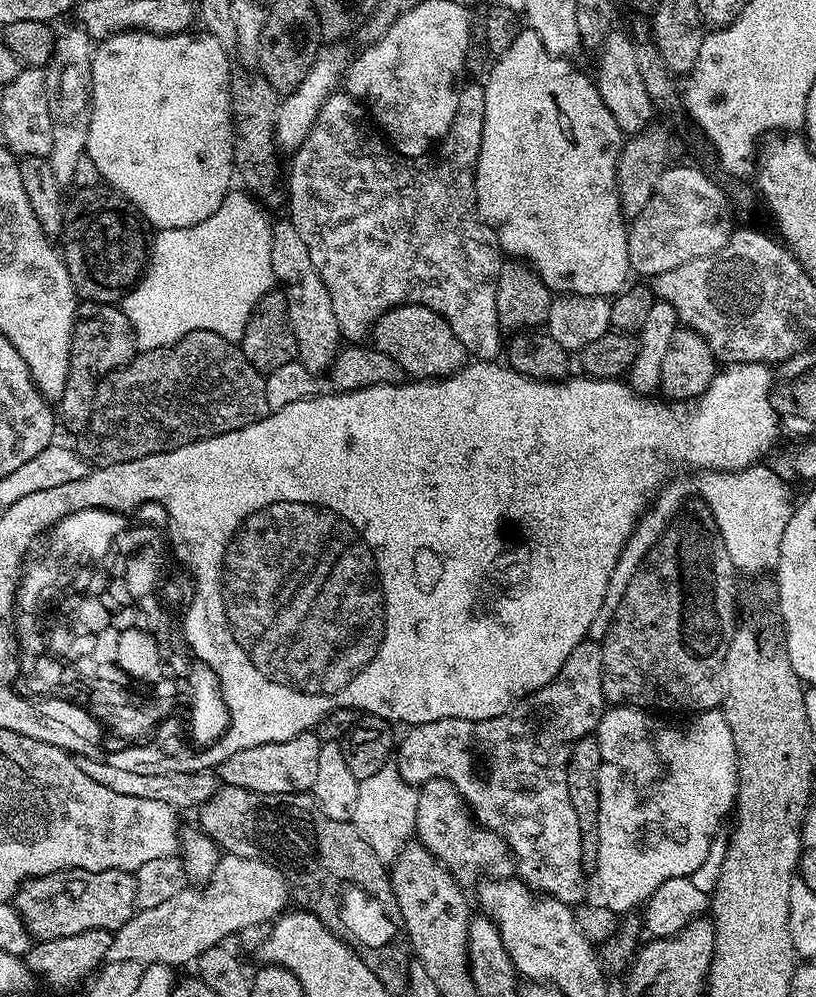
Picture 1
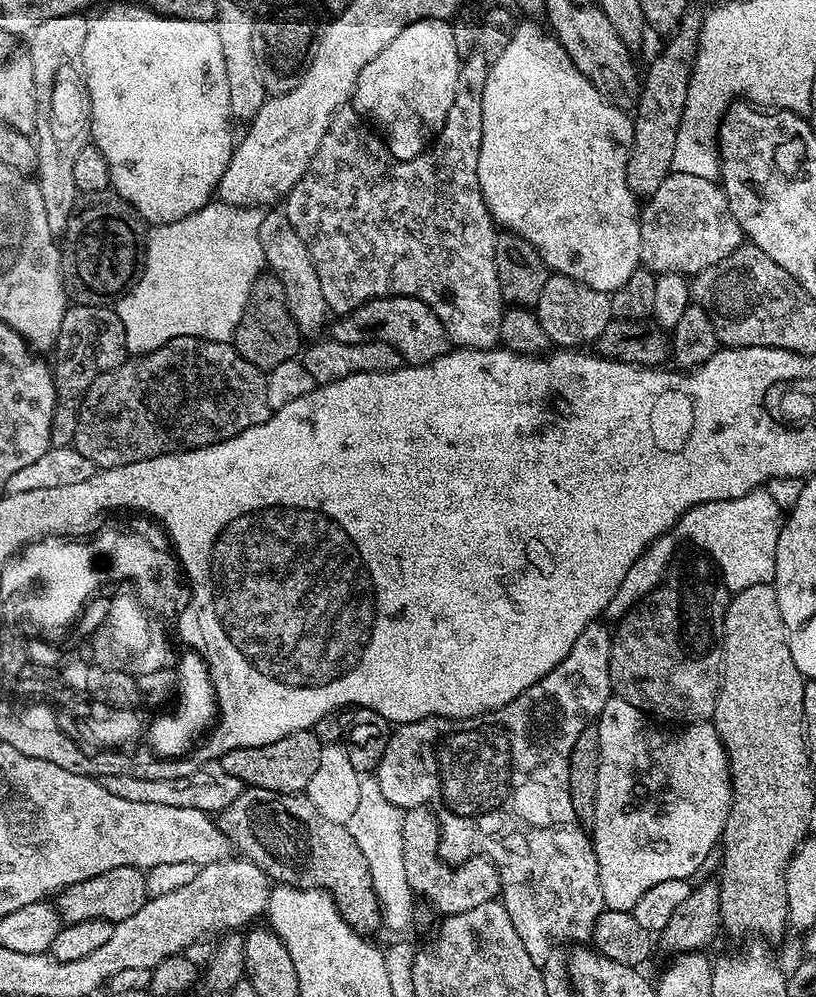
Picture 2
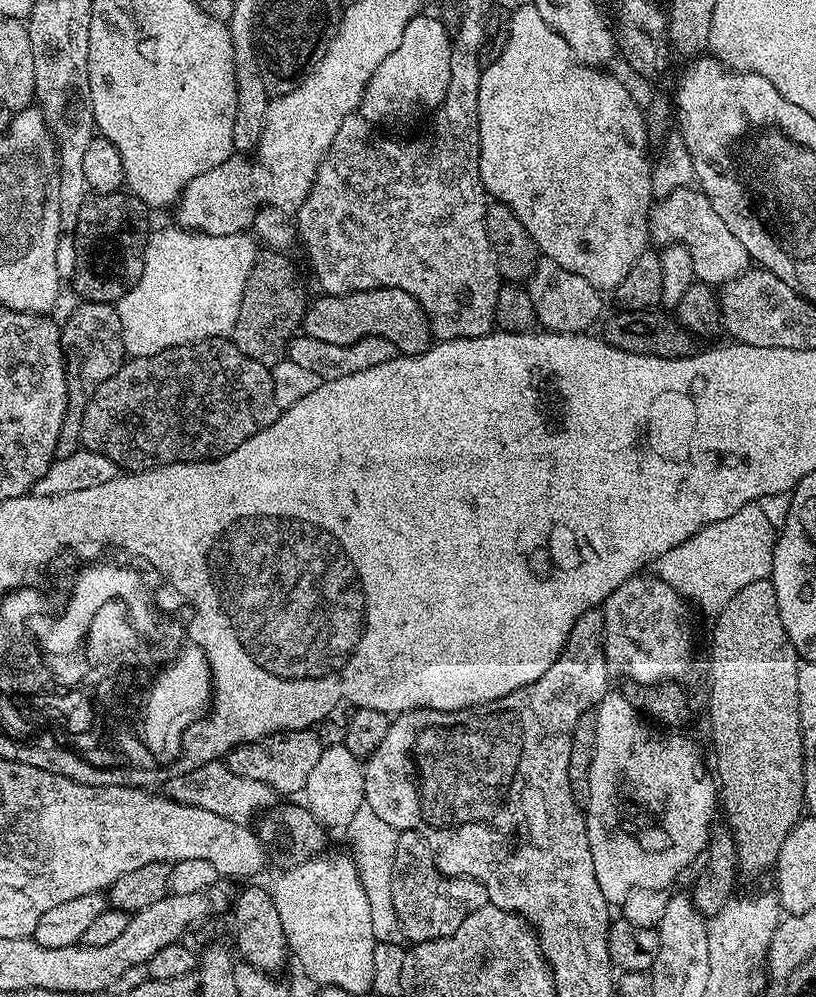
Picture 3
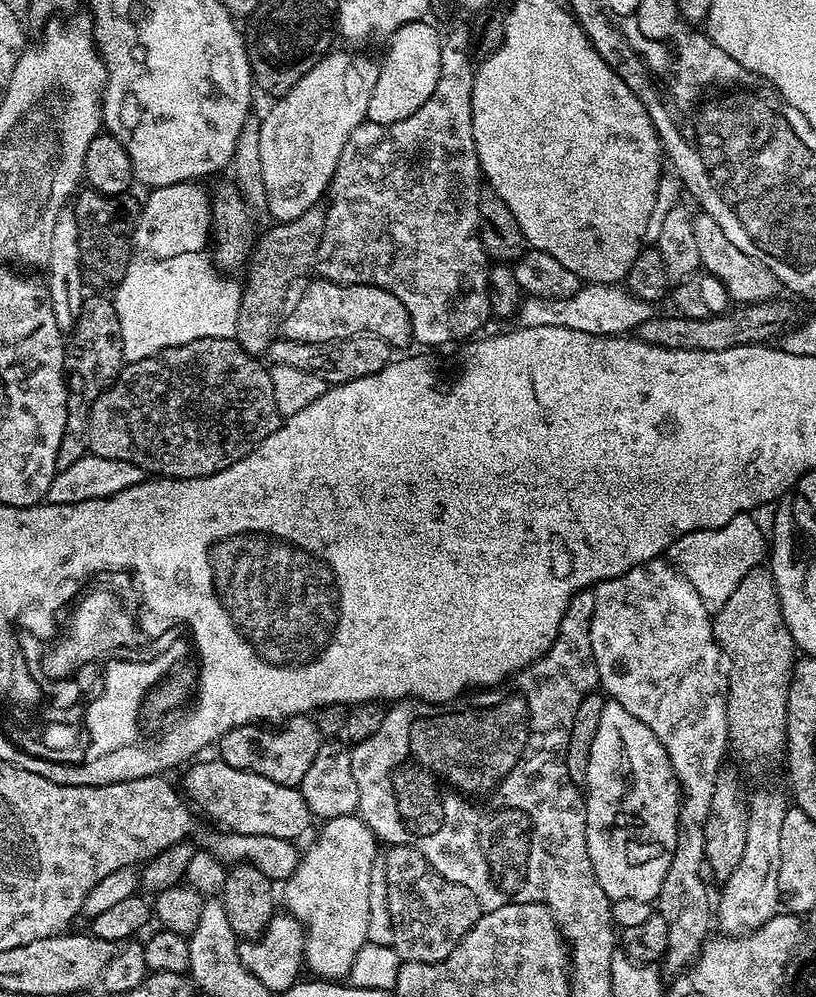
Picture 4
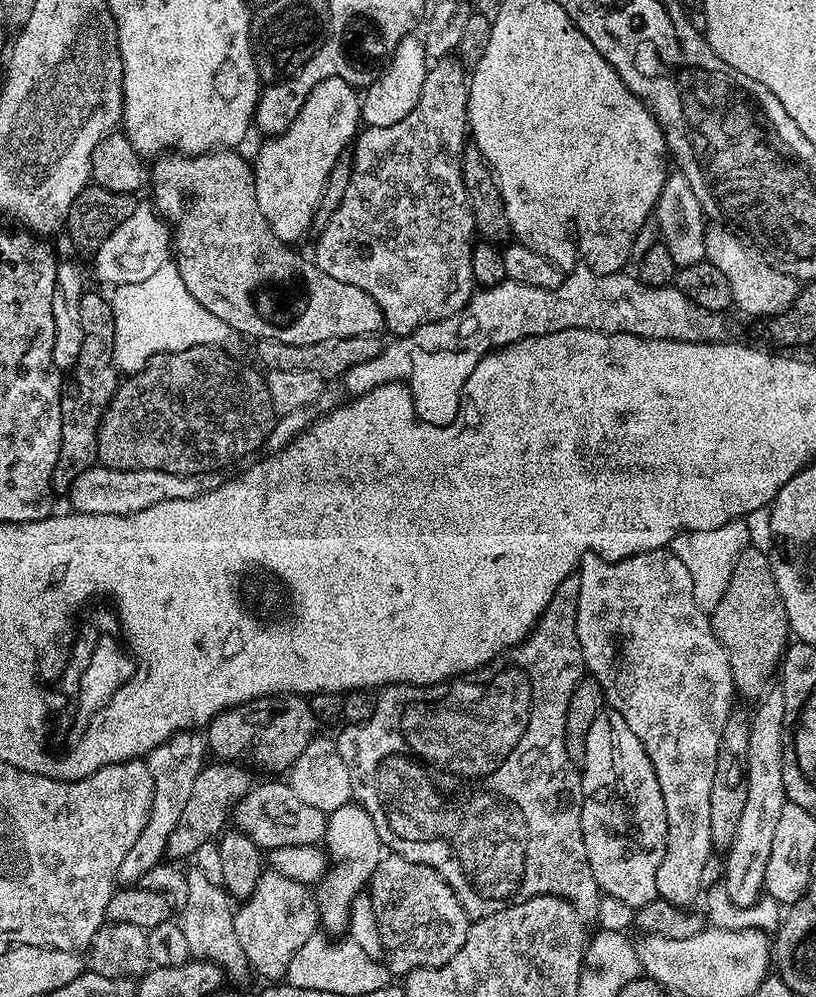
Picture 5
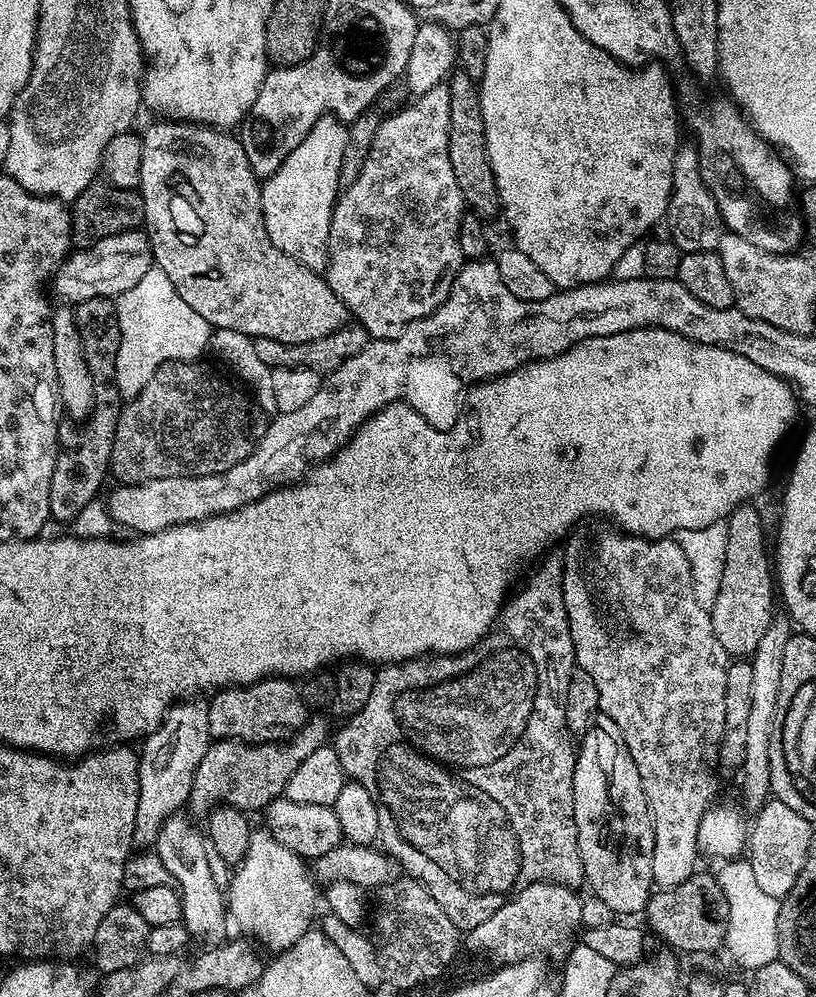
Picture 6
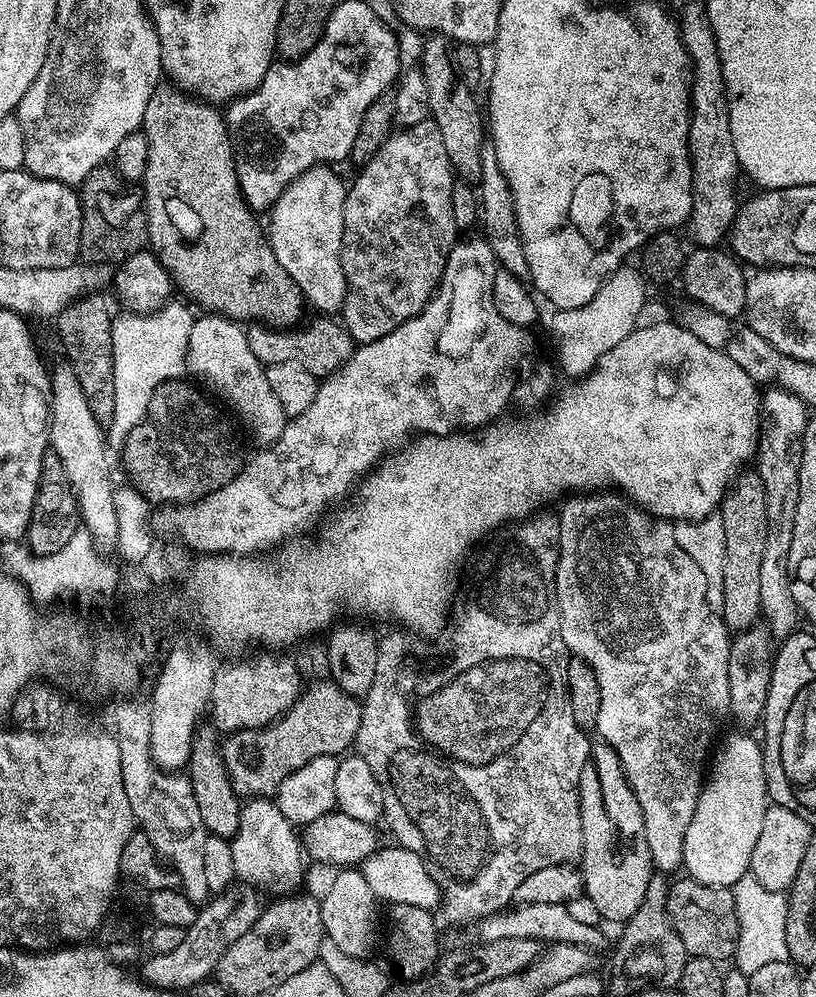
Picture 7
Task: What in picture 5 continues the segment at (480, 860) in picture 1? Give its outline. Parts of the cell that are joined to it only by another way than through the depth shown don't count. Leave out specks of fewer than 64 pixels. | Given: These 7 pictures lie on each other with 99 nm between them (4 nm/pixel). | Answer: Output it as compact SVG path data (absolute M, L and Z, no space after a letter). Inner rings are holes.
M387 853L369 880L369 894L380 932L382 960L395 977L402 978L418 968L445 965L468 937L471 917L451 886L432 867Z

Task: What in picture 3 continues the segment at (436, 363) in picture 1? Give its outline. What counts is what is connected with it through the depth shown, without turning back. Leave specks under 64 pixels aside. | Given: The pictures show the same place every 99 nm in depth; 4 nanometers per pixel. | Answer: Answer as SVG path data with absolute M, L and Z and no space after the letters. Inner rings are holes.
M375 288L351 292L345 296L317 295L317 300L304 309L303 335L318 338L318 342L334 342L334 346L346 346L367 336L386 338L394 342L397 353L417 356L432 347L434 337L428 325L428 315L415 296L397 288Z

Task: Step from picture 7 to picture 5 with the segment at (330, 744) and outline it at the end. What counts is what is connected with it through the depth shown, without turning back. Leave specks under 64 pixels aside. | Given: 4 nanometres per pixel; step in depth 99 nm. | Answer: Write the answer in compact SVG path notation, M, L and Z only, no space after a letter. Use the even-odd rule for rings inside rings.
M208 762L205 763L203 770L198 774L198 778L194 778L194 787L190 790L190 798L186 802L186 806L182 809L182 818L178 818L178 826L174 826L174 834L170 834L170 842L168 843L168 850L166 853L167 859L172 862L180 862L178 860L184 860L187 858L195 857L196 851L202 846L213 843L225 831L226 825L230 820L230 810L235 809L236 803L241 800L247 792L254 786L254 779L252 780L253 773L249 769L245 768L242 764L234 764L231 762Z

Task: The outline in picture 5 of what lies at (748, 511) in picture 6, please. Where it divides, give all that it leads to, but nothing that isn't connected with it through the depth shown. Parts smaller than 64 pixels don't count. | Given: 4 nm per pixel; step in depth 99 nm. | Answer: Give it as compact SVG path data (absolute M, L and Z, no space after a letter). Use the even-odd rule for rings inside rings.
M749 546L734 562L730 586L722 594L722 602L710 613L712 633L726 650L730 662L732 687L737 693L756 698L769 687L768 679L775 677L778 665L784 659L784 650L790 643L790 629L782 594L774 582L772 562L767 551L759 552Z

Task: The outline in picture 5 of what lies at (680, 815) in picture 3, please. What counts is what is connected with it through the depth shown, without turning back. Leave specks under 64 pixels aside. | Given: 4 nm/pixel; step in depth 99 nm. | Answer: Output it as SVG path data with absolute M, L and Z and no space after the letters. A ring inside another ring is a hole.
M605 710L594 718L590 734L586 734L586 754L582 761L582 838L586 842L586 858L601 893L619 898L632 909L646 906L657 899L656 875L666 850L666 806L658 778L642 742L634 738L634 730L626 726L622 714Z

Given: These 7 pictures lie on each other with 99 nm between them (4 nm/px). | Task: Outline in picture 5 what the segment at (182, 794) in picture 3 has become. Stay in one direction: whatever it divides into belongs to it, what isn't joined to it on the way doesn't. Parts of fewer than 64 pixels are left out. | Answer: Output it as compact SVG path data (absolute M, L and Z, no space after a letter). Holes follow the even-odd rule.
M287 782L257 783L236 803L234 824L239 831L246 833L261 850L271 850L282 846L320 844L328 828L328 817L322 810L314 810L314 806L302 802L302 798L294 794L292 785Z

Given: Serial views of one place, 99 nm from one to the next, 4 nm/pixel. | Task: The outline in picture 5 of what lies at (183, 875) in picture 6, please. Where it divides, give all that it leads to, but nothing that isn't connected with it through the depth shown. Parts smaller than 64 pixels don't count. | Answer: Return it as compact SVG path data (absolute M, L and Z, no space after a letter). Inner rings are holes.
M192 866L187 869L186 875L189 896L182 903L184 913L178 916L178 922L182 926L182 934L186 934L186 943L190 946L192 956L197 960L211 960L224 971L229 981L246 979L250 976L250 969L246 954L238 942L238 933L234 930L236 913L233 901L221 885L209 882L202 870Z

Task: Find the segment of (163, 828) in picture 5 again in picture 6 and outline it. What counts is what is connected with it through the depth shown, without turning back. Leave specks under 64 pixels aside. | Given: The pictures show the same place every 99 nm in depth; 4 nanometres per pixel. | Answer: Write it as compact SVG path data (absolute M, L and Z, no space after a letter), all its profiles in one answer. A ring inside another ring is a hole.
M185 698L172 705L164 714L160 725L143 737L139 745L140 757L140 797L138 798L138 810L136 811L136 829L134 830L133 845L152 846L156 843L156 835L160 826L168 821L169 816L183 809L188 802L188 795L192 789L192 779L198 770L198 762L202 762L202 754L206 754L209 744L214 737L210 734L210 722L208 721L208 705L200 698Z

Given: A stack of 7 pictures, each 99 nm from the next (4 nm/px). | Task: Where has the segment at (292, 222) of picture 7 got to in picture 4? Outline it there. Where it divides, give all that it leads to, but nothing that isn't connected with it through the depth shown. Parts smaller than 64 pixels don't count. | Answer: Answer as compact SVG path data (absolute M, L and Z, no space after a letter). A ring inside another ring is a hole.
M337 50L329 51L328 55L321 58L301 80L288 91L288 95L277 99L276 104L269 110L260 120L260 158L264 162L264 171L269 177L276 176L280 172L280 180L271 181L270 184L270 212L280 216L284 220L293 220L302 214L306 214L306 210L310 210L314 205L321 203L322 197L328 191L328 184L332 180L334 170L338 166L338 158L342 158L342 146L346 146L346 138L350 138L350 134L354 134L354 130L360 124L368 120L368 107L370 106L370 94L374 94L374 82L378 82L378 74L380 73L380 65L374 59L371 60L368 56L363 56L362 53L356 52L360 50L348 50L352 52L336 52Z

